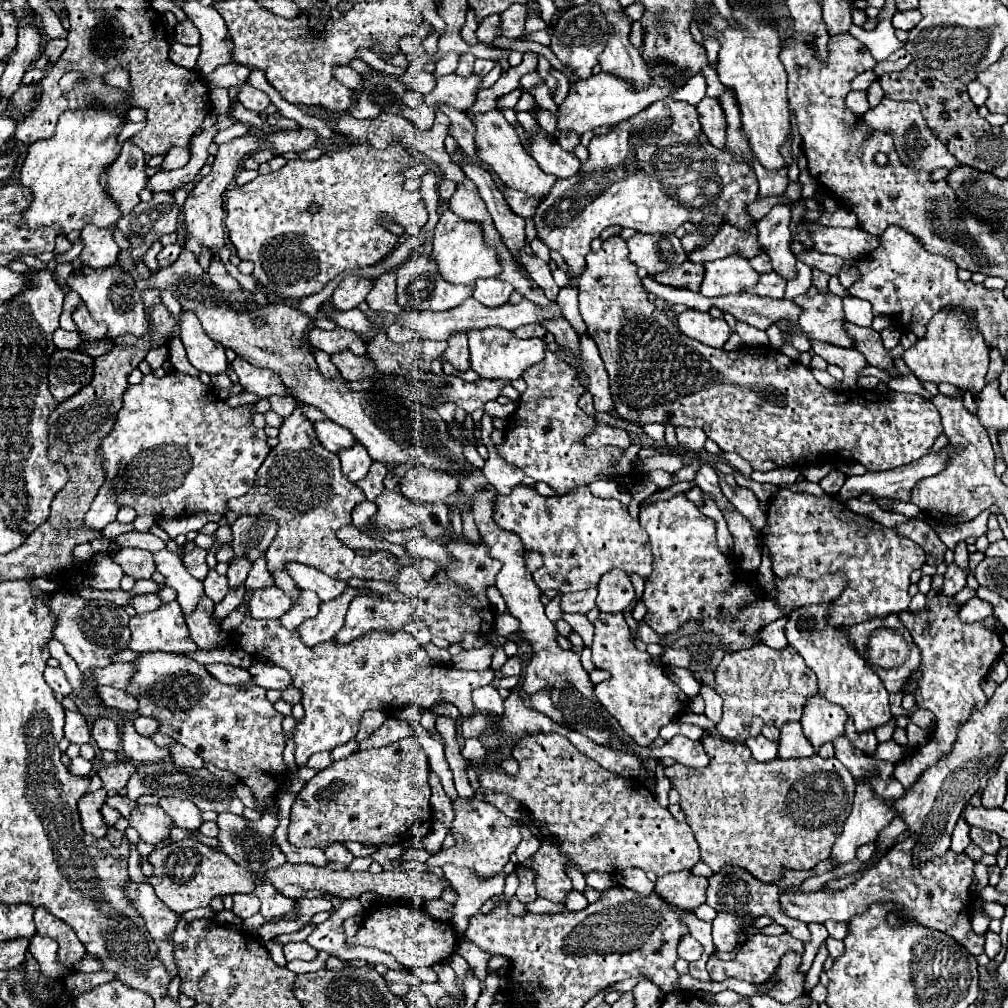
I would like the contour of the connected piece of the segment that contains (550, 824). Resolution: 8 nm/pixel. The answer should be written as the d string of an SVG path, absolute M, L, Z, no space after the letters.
M547 732L525 736L517 740L513 754L517 754L519 764L517 776L511 776L505 770L483 768L479 772L479 784L487 792L501 792L515 798L539 822L541 828L549 830L551 840L541 840L539 850L527 862L519 864L535 872L537 896L565 904L567 894L571 892L571 878L567 876L569 866L581 870L583 876L589 872L605 872L609 876L617 876L625 868L641 868L643 872L655 872L661 876L667 872L691 870L701 860L699 844L685 820L677 822L639 780L607 772L595 760L583 756L565 736Z

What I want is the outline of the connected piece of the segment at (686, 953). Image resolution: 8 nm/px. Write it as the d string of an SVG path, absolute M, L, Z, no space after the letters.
M689 934L685 940L681 940L681 944L679 944L679 956L681 956L681 958L685 958L687 962L697 960L697 958L701 956L701 952L703 952L701 944L699 944L697 940L693 940L693 936L691 936L691 934Z

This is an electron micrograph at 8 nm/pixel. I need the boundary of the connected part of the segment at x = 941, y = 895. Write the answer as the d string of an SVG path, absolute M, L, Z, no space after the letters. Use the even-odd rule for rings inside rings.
M907 838L903 842L897 842L871 870L867 870L855 884L851 884L847 890L837 892L835 896L827 896L821 888L815 894L797 894L781 896L783 910L797 920L803 922L849 922L851 916L867 912L871 904L883 904L893 902L901 906L901 910L895 910L887 916L889 926L901 926L903 922L921 924L925 928L933 928L939 932L949 934L959 944L963 944L973 956L983 954L985 936L977 936L971 930L971 916L967 912L967 906L973 902L973 896L969 894L969 884L973 880L973 860L967 854L955 854L949 850L941 858L933 858L921 864L921 868L913 868L911 864L911 846L913 840ZM961 910L963 920L961 920Z

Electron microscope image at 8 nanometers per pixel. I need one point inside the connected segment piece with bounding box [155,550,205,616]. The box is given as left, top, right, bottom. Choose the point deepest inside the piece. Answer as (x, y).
(189, 591)

